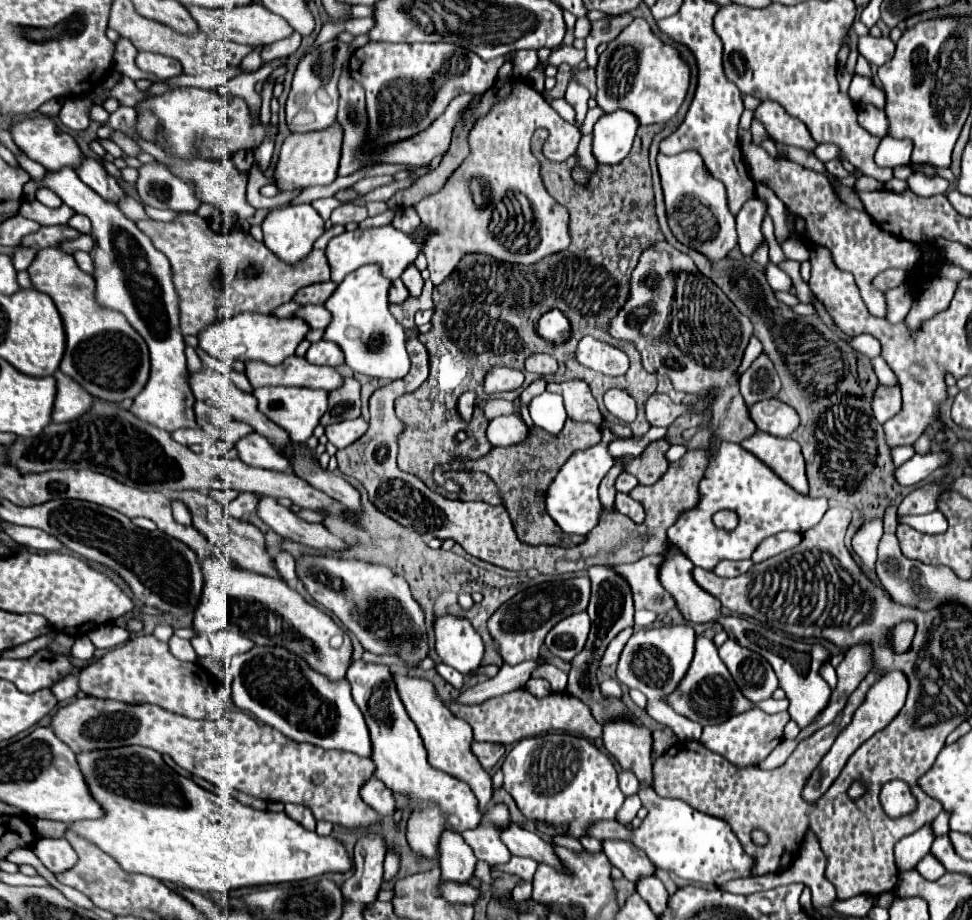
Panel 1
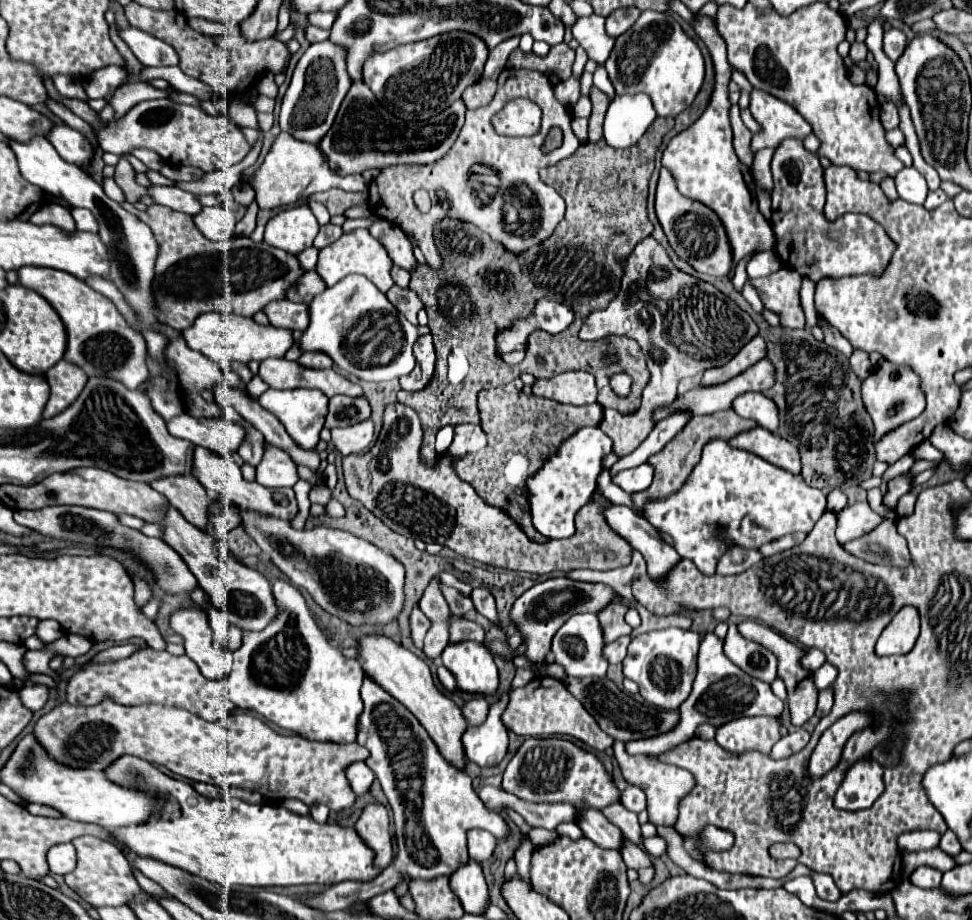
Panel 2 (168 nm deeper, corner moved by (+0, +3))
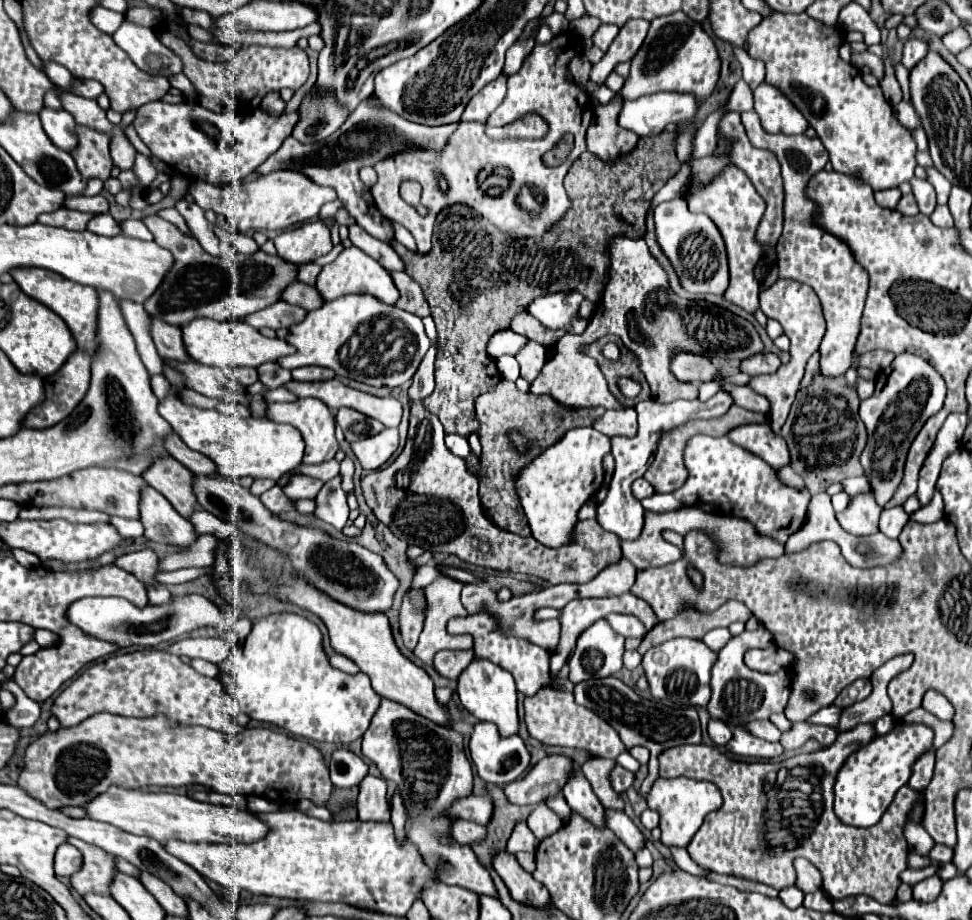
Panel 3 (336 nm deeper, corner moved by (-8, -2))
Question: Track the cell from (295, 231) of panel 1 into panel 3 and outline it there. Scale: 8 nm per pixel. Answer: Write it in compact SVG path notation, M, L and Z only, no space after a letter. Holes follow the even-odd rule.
M320 220L306 222L294 230L282 232L274 238L280 258L286 258L294 264L312 262L318 256L324 256L332 250L332 240L326 224Z

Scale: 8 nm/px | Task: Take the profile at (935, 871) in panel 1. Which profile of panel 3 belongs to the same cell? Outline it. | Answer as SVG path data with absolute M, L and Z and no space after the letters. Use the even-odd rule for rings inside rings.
M934 874L934 876L922 880L922 882L918 882L918 884L914 886L914 898L922 900L922 902L932 902L932 900L938 898L938 894L942 892L942 884L944 884L942 878Z

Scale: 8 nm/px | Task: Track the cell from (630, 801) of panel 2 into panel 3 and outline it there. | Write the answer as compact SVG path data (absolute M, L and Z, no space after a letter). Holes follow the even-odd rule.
M646 808L642 814L640 814L640 822L648 828L648 830L652 830L654 826L658 826L658 822L660 822L660 818L658 818L658 812L656 810L650 810L650 808Z

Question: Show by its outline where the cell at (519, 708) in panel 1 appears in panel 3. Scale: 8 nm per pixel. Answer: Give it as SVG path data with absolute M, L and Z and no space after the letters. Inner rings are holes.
M544 686L542 690L538 690L538 694L528 696L524 700L524 710L526 710L524 720L526 720L528 734L532 738L540 740L542 744L582 748L598 758L610 758L610 760L614 760L618 754L622 754L626 750L626 746L622 744L622 740L618 738L614 728L608 722L604 722L602 718L598 718L594 712L590 712L588 708L578 706L574 702L572 692Z

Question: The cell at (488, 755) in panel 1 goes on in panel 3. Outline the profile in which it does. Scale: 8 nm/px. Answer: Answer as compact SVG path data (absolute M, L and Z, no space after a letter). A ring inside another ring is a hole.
M478 722L470 736L470 758L478 770L478 776L488 784L508 784L520 778L530 766L530 754L518 734L502 738L492 722Z

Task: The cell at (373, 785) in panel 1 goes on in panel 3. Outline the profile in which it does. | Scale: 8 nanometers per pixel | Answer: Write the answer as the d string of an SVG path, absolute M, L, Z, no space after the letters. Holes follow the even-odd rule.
M336 750L330 760L330 778L338 788L354 788L368 776L368 764L348 750Z

